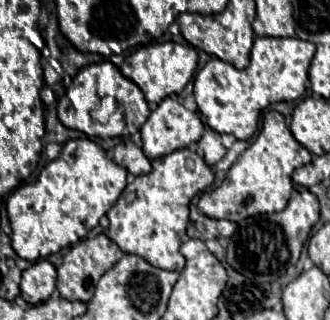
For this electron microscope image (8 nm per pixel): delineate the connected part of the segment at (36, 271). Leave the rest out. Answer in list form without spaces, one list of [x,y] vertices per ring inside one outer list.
[[[39,260],[31,268],[23,270],[19,288],[29,304],[39,304],[45,302],[55,292],[55,282],[57,282],[55,266],[47,260]]]

